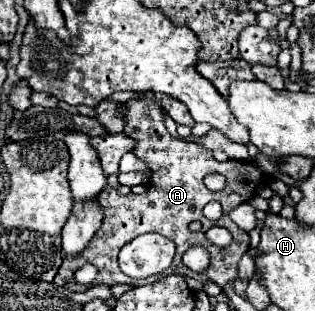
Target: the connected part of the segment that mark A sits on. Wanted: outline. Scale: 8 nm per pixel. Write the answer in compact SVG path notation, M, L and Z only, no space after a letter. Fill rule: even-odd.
M150 98L132 100L132 102L124 104L124 108L126 108L126 112L124 112L124 116L126 116L124 134L136 140L134 154L138 158L142 158L148 166L152 166L148 192L138 196L138 194L122 195L112 188L102 190L100 204L102 204L102 210L104 210L104 222L102 222L100 230L88 242L86 250L82 250L82 254L78 254L78 258L64 258L64 262L62 262L62 266L60 266L60 270L58 270L58 274L56 274L52 284L54 286L62 286L62 288L72 290L72 292L86 290L88 286L80 286L74 280L74 272L78 268L82 268L84 264L94 264L98 268L98 276L96 276L96 280L92 284L108 284L108 286L114 286L114 284L142 286L157 282L162 277L168 276L168 274L180 274L180 276L188 276L188 278L198 278L202 284L206 284L210 280L210 282L214 282L218 286L224 286L226 282L236 280L238 278L238 272L236 272L238 270L238 262L240 262L242 254L250 248L250 238L248 238L248 234L244 230L238 230L238 226L230 220L228 212L234 210L238 204L248 202L258 192L260 186L264 186L264 184L268 184L272 180L272 176L268 172L264 172L256 162L250 162L250 160L248 162L236 162L236 160L218 162L218 160L214 160L212 152L202 148L200 144L176 140L164 128L162 108ZM210 172L218 172L218 174L226 176L226 188L222 192L218 192L218 194L210 192L204 186L204 176L210 174ZM212 200L218 200L222 204L222 208L224 208L224 214L222 214L222 218L218 222L210 222L202 214L202 208L208 202L212 202ZM192 220L200 220L204 224L202 232L190 232L188 230L188 224ZM212 226L224 226L224 228L230 230L234 240L232 240L232 244L228 248L219 248L208 241L206 230L212 228ZM146 232L160 232L162 236L170 238L176 244L174 266L170 266L164 274L152 275L146 280L130 278L130 276L122 274L122 270L118 266L118 252L120 252L120 248L126 242L130 242L132 238L136 238L140 234L146 234ZM194 245L204 246L210 253L210 266L208 266L208 270L204 274L194 274L192 270L188 270L182 264L182 254L186 252L186 248Z

